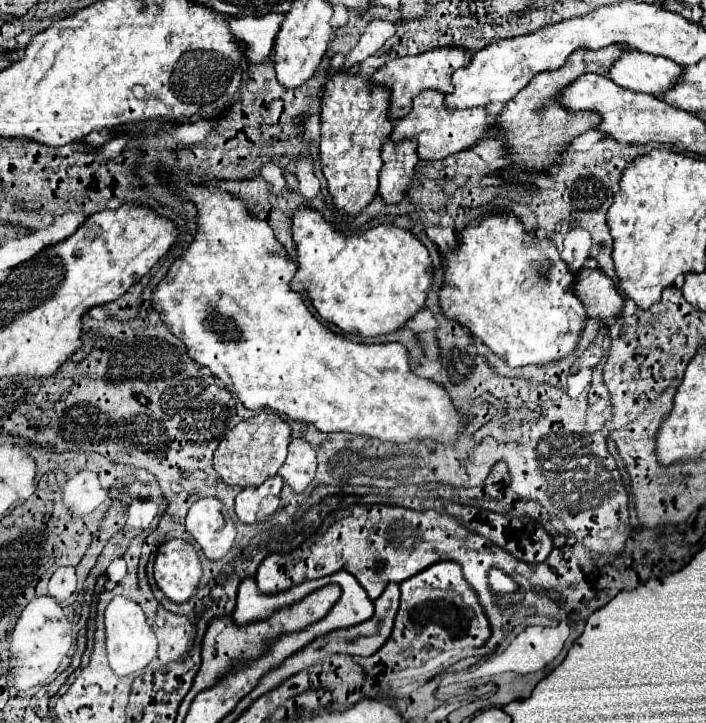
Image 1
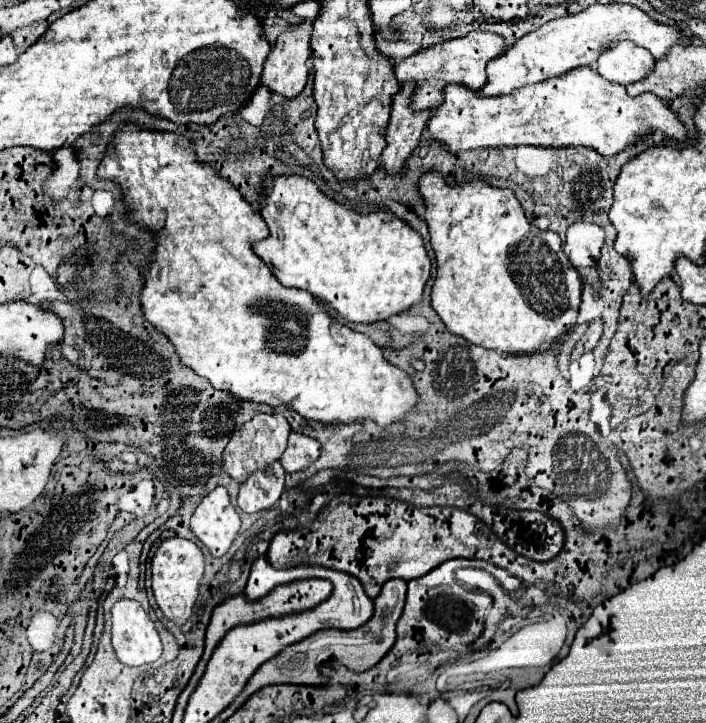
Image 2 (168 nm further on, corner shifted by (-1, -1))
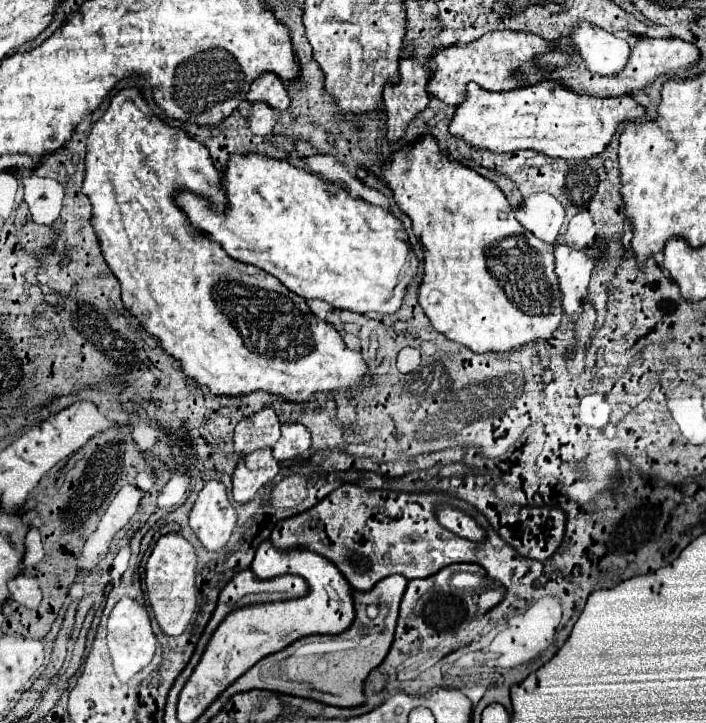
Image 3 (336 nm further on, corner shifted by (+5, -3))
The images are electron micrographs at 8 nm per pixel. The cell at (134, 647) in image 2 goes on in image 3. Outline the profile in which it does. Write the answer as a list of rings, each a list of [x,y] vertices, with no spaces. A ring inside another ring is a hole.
[[[121,598],[109,614],[107,640],[109,640],[109,652],[111,652],[117,676],[127,680],[133,674],[137,674],[139,670],[143,670],[151,662],[155,648],[157,648],[157,638],[153,634],[145,604],[133,600],[133,598]]]

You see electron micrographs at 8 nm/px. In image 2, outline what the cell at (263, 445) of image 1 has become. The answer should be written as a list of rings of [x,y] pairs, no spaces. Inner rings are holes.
[[[257,414],[253,420],[245,422],[229,440],[223,452],[223,470],[237,482],[245,482],[253,472],[267,468],[277,462],[287,448],[287,436],[291,432],[289,422],[281,414]]]

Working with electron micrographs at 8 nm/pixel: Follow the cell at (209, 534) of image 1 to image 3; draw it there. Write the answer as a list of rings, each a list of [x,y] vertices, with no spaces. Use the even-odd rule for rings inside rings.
[[[209,480],[205,484],[193,504],[189,524],[207,550],[219,550],[227,544],[237,524],[237,512],[227,498],[223,482]]]

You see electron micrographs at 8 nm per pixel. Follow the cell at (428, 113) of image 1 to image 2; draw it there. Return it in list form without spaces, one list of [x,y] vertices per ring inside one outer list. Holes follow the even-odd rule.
[[[587,66],[575,68],[565,76],[557,76],[553,80],[531,84],[529,88],[521,88],[507,96],[495,98],[479,98],[477,92],[467,90],[459,84],[449,84],[443,88],[443,104],[431,110],[431,120],[427,124],[429,134],[433,140],[443,144],[449,154],[457,154],[461,150],[475,150],[475,148],[495,148],[495,146],[519,146],[519,144],[533,144],[533,146],[589,146],[595,148],[603,156],[613,156],[617,152],[627,150],[629,146],[637,144],[643,136],[653,132],[663,132],[665,138],[673,142],[687,142],[689,134],[679,116],[665,104],[659,96],[653,94],[639,94],[629,96],[625,86],[607,82],[599,76],[597,70]]]

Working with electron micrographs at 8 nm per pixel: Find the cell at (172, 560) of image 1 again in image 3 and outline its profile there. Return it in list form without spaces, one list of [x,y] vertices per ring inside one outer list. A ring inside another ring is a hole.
[[[169,532],[161,536],[147,560],[147,598],[153,608],[153,614],[167,636],[179,636],[197,606],[197,588],[195,588],[195,566],[197,554],[191,542],[187,542],[181,534]]]

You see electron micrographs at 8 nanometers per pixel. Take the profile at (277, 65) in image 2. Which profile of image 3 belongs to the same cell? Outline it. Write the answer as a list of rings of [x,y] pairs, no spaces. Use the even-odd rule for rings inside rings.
[[[265,74],[265,76],[259,76],[249,92],[245,94],[245,100],[247,102],[263,102],[275,110],[287,110],[289,106],[289,96],[287,96],[287,90],[285,90],[285,84],[275,78],[275,74]]]

